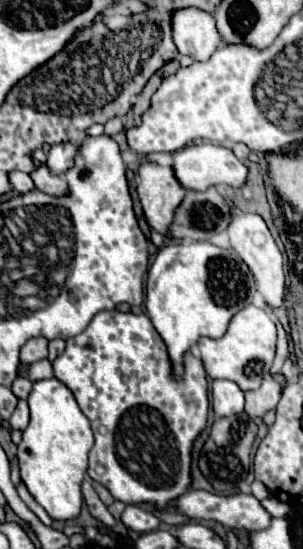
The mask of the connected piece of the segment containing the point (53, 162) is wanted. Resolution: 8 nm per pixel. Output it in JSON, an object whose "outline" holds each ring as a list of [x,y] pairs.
{"outline":[[[75,143],[53,145],[51,151],[47,153],[47,159],[45,159],[45,167],[49,169],[49,173],[51,175],[63,175],[67,169],[71,169],[75,151],[77,151]]]}

